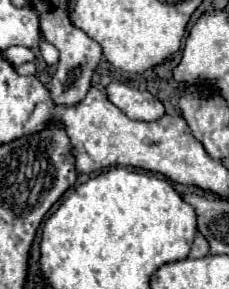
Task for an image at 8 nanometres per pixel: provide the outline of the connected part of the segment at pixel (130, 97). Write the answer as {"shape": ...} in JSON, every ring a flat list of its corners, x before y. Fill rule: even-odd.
{"shape":[[110,82,106,86,108,100,118,106,124,114,128,114,134,120,158,120,164,114,164,106,158,98,154,98,150,92,134,90,120,82]]}

